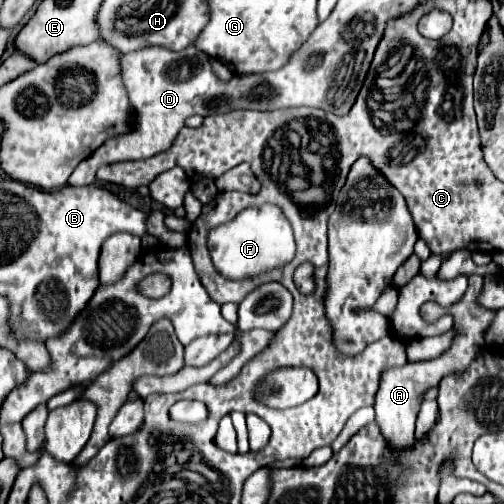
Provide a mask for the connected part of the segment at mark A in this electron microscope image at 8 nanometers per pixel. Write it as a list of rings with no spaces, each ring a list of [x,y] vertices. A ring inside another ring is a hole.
[[[477,274],[469,276],[469,288],[465,292],[465,298],[447,308],[447,312],[453,316],[453,332],[455,332],[453,344],[449,350],[445,350],[441,356],[437,356],[433,360],[405,364],[405,366],[389,368],[383,372],[379,392],[375,396],[375,420],[391,450],[401,452],[401,450],[411,448],[411,444],[415,444],[413,432],[415,432],[415,420],[417,420],[417,414],[419,414],[419,408],[423,402],[423,394],[429,388],[439,386],[441,378],[465,370],[485,348],[483,332],[487,330],[487,324],[491,324],[495,310],[479,308],[479,304],[475,304],[475,296],[479,296],[481,288],[483,288],[483,276],[477,276]]]

